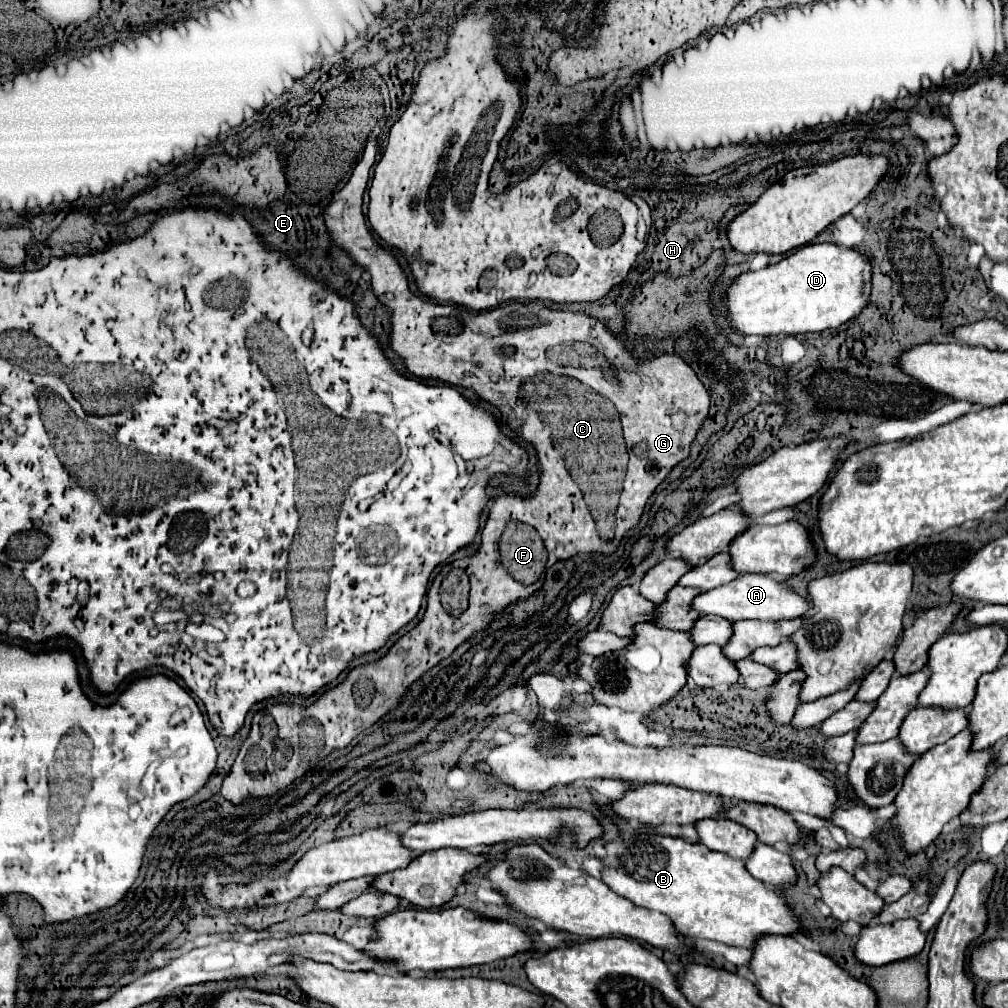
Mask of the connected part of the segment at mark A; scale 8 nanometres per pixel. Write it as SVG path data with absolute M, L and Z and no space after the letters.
M741 575L733 583L727 583L723 587L711 589L707 593L701 593L695 597L693 607L703 615L721 615L731 621L739 619L759 619L759 621L783 621L783 619L797 619L805 617L811 609L809 601L795 593L787 583L777 581L769 575Z

